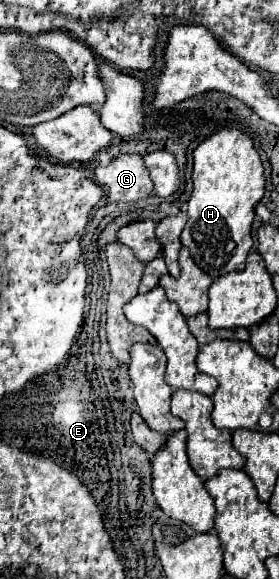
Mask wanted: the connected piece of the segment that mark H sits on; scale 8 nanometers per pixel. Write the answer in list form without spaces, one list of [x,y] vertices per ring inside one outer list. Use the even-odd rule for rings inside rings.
[[[223,128],[193,152],[193,194],[187,204],[189,222],[181,234],[181,242],[191,252],[195,264],[211,278],[245,268],[245,258],[253,246],[251,226],[255,206],[263,194],[263,164],[245,132]]]

